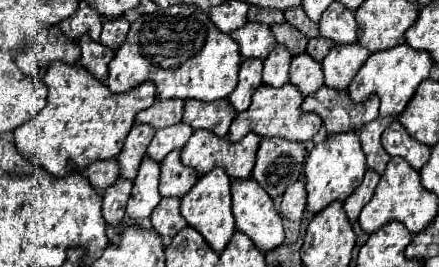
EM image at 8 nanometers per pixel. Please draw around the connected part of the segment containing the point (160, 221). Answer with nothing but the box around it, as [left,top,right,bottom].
[150,198,186,244]

